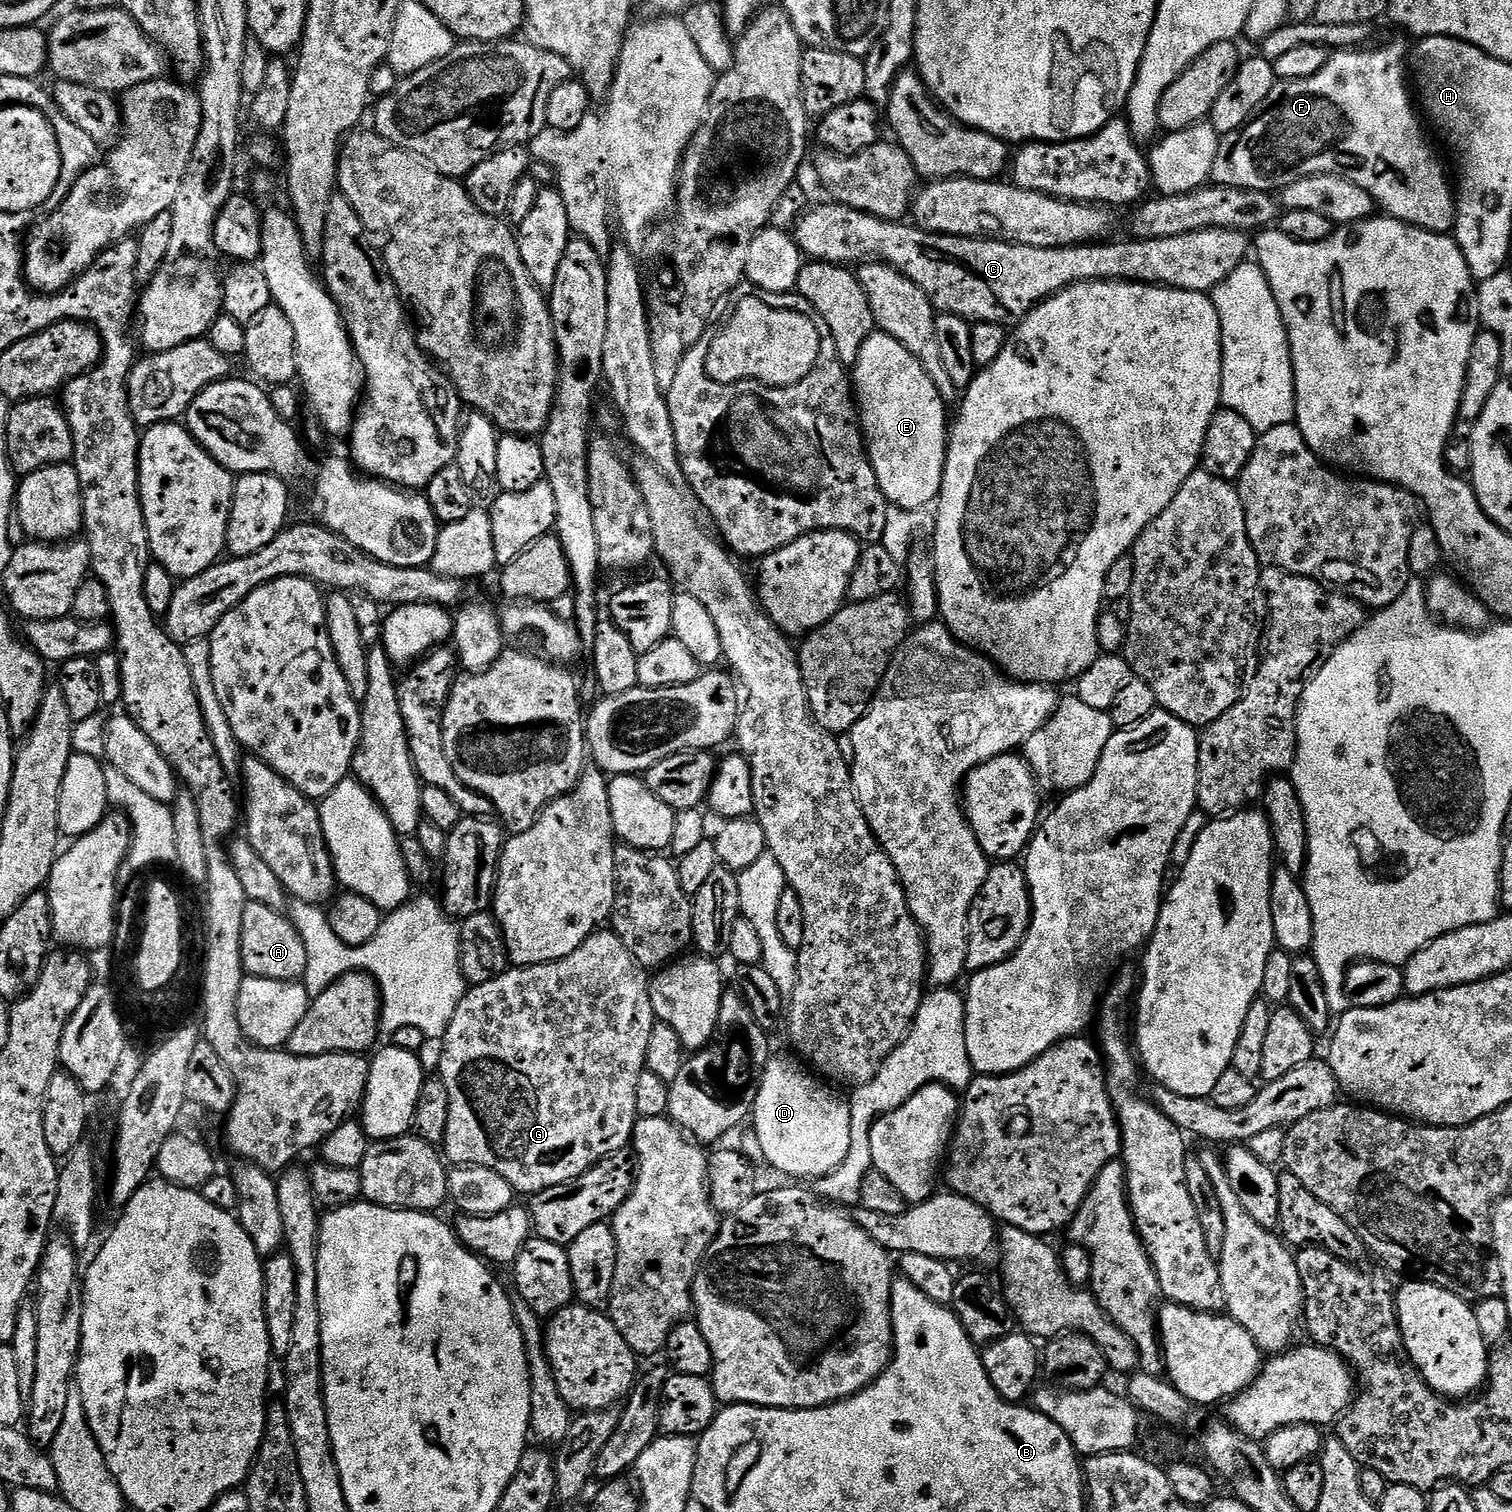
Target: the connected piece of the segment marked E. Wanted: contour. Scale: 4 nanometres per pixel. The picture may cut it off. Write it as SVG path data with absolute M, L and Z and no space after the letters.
M876 330L866 338L862 350L858 354L854 367L850 372L850 379L854 385L854 399L858 405L858 419L860 431L864 433L864 442L868 450L868 460L872 463L874 474L878 478L878 486L882 494L888 499L889 505L897 508L927 508L939 497L942 478L944 477L944 464L948 457L948 437L950 435L950 412L946 409L946 402L938 394L934 382L926 374L926 370L912 355L902 347L897 340L890 338L885 332Z

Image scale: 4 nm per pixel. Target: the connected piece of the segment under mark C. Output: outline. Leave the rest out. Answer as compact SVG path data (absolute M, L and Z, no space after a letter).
M902 222L899 228L794 228L794 239L805 257L821 264L839 264L841 266L859 266L865 262L883 262L891 268L896 268L911 284L916 284L927 294L937 313L950 316L960 316L969 322L982 324L1000 324L1000 308L1009 312L1015 318L1023 318L1050 296L1063 292L1066 288L1072 288L1076 284L1088 284L1092 280L1123 280L1129 284L1154 284L1162 288L1177 288L1187 292L1211 293L1213 288L1218 287L1240 264L1245 263L1250 256L1250 236L1247 231L1238 229L1204 229L1194 233L1178 234L1177 237L1158 238L1157 240L1134 240L1125 239L1125 244L1104 244L1105 242L1093 242L1090 244L1077 244L1071 248L1035 248L1034 246L1018 246L1007 244L1001 240L970 240L963 236L937 236L934 232L926 232L922 228L913 226L911 223Z

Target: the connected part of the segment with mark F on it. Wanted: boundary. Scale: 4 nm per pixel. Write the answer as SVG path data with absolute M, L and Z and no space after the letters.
M1392 40L1381 48L1364 51L1333 51L1313 76L1301 78L1304 84L1296 84L1293 80L1276 82L1270 94L1236 130L1219 137L1211 183L1276 194L1307 176L1341 176L1366 190L1379 207L1381 204L1388 211L1385 213L1391 219L1427 232L1451 233L1456 222L1454 188L1449 177L1448 180L1444 177L1444 168L1420 129L1421 117L1414 107L1413 97L1412 100L1408 97L1409 81L1408 84L1404 81L1410 44L1408 48L1406 41Z

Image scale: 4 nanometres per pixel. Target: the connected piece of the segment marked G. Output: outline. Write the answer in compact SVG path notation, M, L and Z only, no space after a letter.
M604 931L593 932L581 948L574 950L574 954L570 954L566 958L555 960L549 964L535 964L529 968L512 966L507 969L509 972L504 972L501 976L500 973L493 975L492 979L487 980L486 983L477 984L467 989L465 998L458 1006L458 1010L454 1010L454 1018L448 1027L450 1038L444 1038L442 1041L444 1053L440 1056L438 1074L446 1074L446 1078L450 1078L462 1068L462 1062L466 1060L464 1048L468 1048L468 1046L464 1046L464 1042L466 1042L464 1038L468 1038L468 1036L488 1036L488 1038L498 1040L500 1054L504 1052L504 1060L508 1060L508 1056L510 1058L514 1056L518 1072L516 1072L516 1078L504 1076L504 1088L498 1088L500 1092L488 1092L488 1096L496 1094L496 1098L492 1098L494 1106L488 1108L486 1112L484 1110L482 1112L448 1110L448 1114L462 1114L462 1116L448 1116L446 1122L446 1138L442 1145L442 1152L449 1165L488 1168L500 1174L517 1193L535 1194L543 1192L546 1188L568 1184L572 1180L576 1180L586 1170L590 1170L593 1164L629 1147L632 1131L638 1119L634 1093L638 1090L638 1078L646 1071L646 1046L650 1046L650 1034L658 1021L650 1002L649 973L635 961L614 931Z

